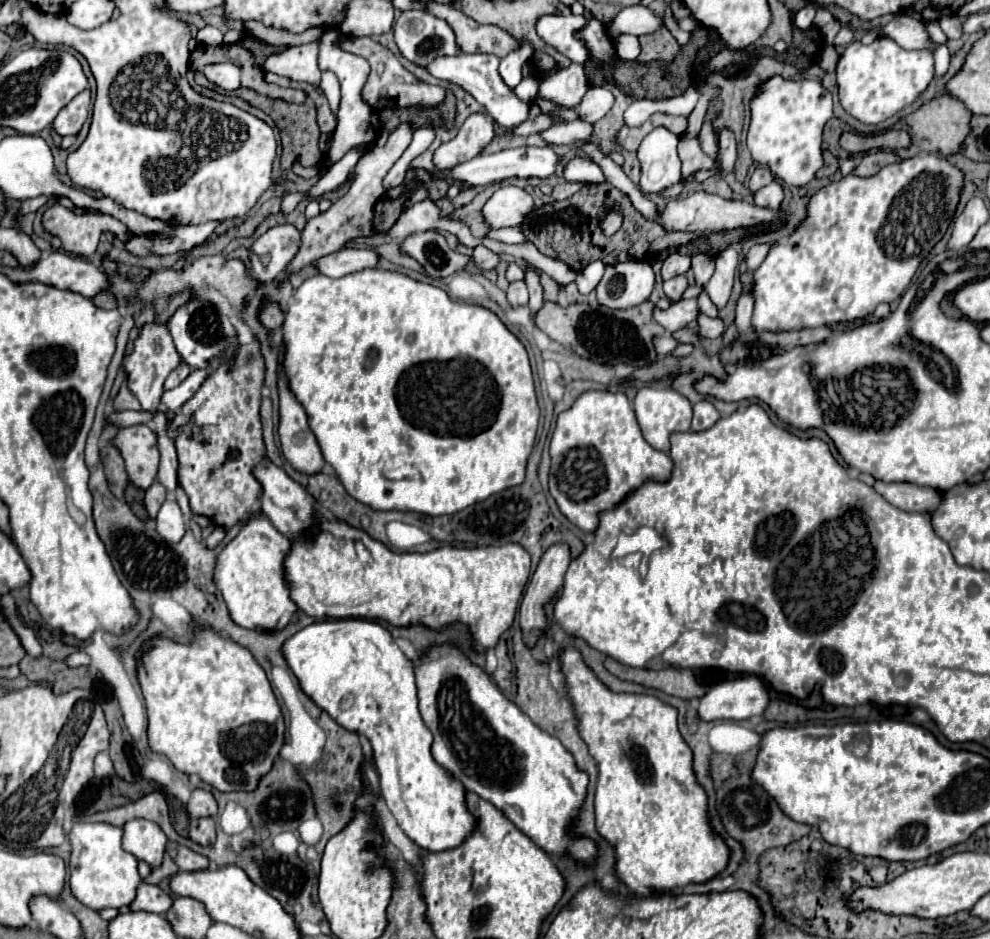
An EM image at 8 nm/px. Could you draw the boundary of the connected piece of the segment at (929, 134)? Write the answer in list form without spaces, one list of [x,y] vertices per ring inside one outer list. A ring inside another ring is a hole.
[[[944,94],[944,96],[934,96],[930,102],[922,104],[918,110],[902,116],[898,120],[900,126],[910,128],[910,138],[912,138],[912,150],[916,148],[918,152],[936,152],[942,156],[950,156],[960,150],[960,142],[964,142],[968,134],[968,118],[972,114],[964,108],[962,102],[956,102],[956,98]]]

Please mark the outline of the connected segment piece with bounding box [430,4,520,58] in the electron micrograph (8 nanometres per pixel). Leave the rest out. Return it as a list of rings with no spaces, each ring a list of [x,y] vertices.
[[[436,4],[436,6],[432,6],[430,12],[438,18],[444,18],[452,26],[462,52],[496,54],[498,58],[504,58],[506,54],[520,48],[518,40],[512,38],[506,30],[492,26],[492,24],[484,26],[484,24],[472,22],[472,18],[460,14],[458,10],[452,10],[452,6]]]

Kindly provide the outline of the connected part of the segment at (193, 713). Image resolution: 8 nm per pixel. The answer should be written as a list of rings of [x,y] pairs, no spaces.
[[[192,618],[194,638],[188,644],[154,636],[136,656],[136,674],[148,710],[148,742],[152,752],[164,754],[176,770],[198,774],[206,784],[222,790],[254,790],[284,744],[284,718],[266,672],[252,652],[208,624]]]

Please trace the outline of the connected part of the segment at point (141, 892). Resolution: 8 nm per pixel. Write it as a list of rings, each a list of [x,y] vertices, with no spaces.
[[[142,882],[138,886],[138,896],[130,904],[132,910],[144,910],[144,912],[156,912],[156,914],[166,914],[172,906],[172,896],[162,892],[160,886],[152,886]]]

